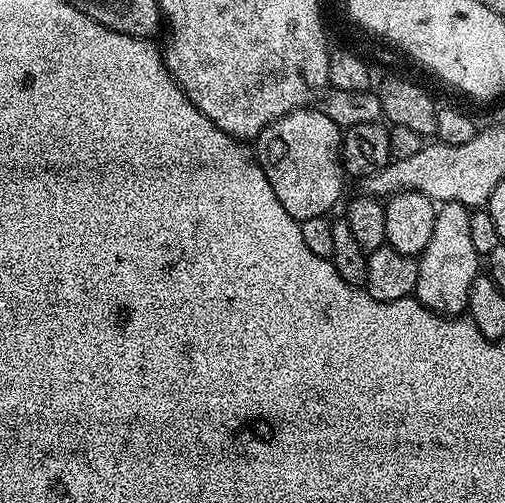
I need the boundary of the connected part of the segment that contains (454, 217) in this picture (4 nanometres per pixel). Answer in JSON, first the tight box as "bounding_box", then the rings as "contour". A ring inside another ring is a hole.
{"bounding_box":[414,203,481,316],"contour":[[[460,203],[442,204],[435,212],[433,237],[429,237],[429,245],[418,256],[419,276],[414,298],[439,315],[462,316],[467,311],[469,289],[473,289],[473,281],[481,274],[481,257],[471,239],[470,220],[471,211]]]}

